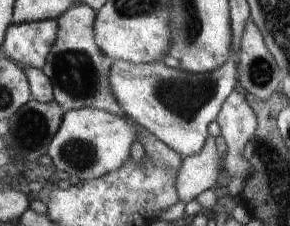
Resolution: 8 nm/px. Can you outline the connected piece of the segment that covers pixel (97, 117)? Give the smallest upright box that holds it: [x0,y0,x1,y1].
[48,107,140,181]

